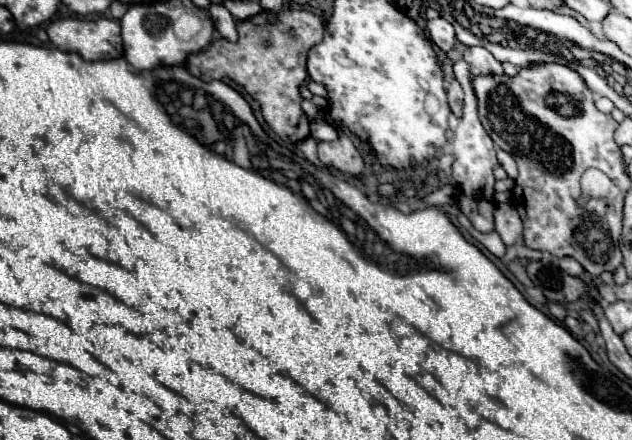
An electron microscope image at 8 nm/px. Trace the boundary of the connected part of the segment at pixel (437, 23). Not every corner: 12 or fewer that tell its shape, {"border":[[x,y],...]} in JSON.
{"border":[[430,19],[428,35],[436,47],[450,51],[456,31],[446,19]]}

